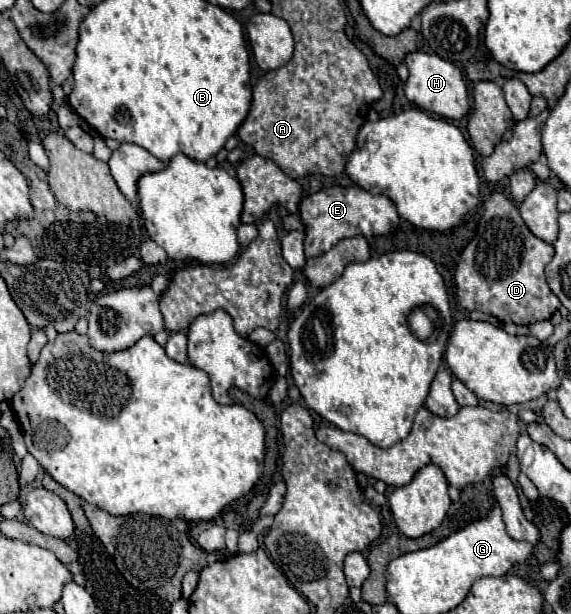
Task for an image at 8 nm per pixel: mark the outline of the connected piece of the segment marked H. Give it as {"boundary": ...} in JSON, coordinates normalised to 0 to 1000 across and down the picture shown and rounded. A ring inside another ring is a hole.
{"boundary":[[[729,83],[729,86],[711,90],[711,106],[718,112],[718,125],[711,132],[708,151],[722,168],[729,168],[732,174],[739,174],[753,184],[781,191],[781,194],[809,194],[823,181],[820,142],[816,142],[809,116],[795,103],[774,96],[760,86]]]}

